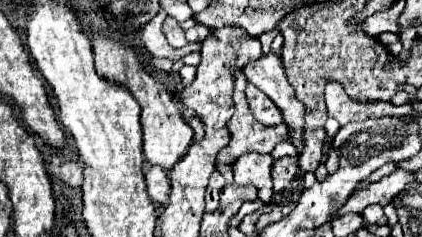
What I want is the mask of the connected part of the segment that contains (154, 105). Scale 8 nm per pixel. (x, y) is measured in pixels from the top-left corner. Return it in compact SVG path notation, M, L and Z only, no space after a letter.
M97 34L93 40L93 54L95 54L95 70L99 76L103 76L107 82L127 86L127 90L135 96L135 100L141 106L141 126L143 126L143 154L145 160L151 166L161 166L165 172L169 172L185 154L193 140L191 126L181 118L181 106L171 98L167 88L151 78L141 62L135 50L113 42L111 38L105 38L103 34Z

